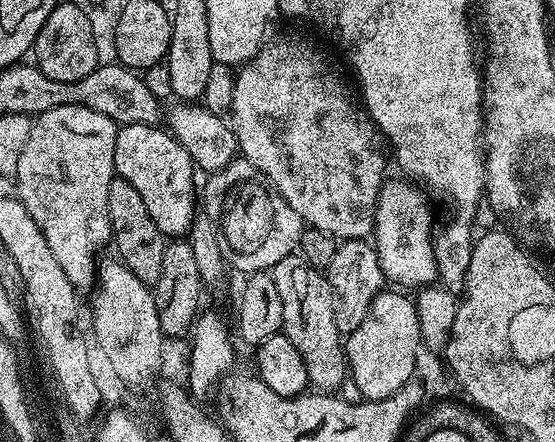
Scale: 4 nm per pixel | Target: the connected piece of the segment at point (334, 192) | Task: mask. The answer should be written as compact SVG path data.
M274 36L267 40L266 44L262 46L262 50L252 60L241 67L244 68L246 73L241 71L240 68L237 70L234 79L232 105L228 114L229 120L232 122L235 139L238 140L241 156L245 157L247 161L251 161L278 188L280 195L284 195L284 199L292 207L292 211L296 211L296 215L300 215L309 228L330 233L335 239L369 238L374 232L374 209L378 206L378 193L382 190L384 184L382 157L378 154L377 147L373 145L374 137L376 138L375 130L372 128L367 114L360 108L355 94L354 97L350 94L350 89L346 86L345 79L338 74L337 67L326 58L324 50L317 49L312 42L305 41L302 37Z

